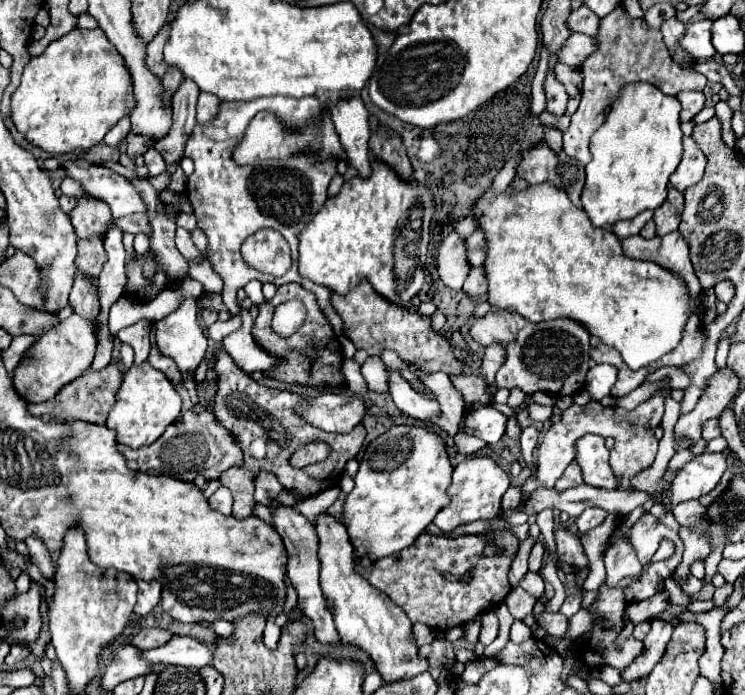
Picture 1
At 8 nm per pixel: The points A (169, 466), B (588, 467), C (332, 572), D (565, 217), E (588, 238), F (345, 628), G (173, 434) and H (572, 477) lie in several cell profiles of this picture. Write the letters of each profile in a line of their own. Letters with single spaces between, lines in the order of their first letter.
A G
B
C F
D E
H

